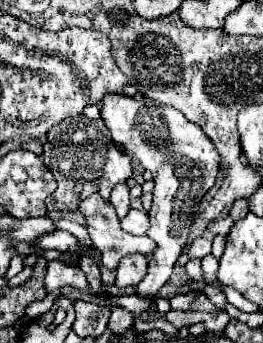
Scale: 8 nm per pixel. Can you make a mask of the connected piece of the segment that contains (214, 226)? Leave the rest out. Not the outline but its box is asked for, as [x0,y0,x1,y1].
[207,216,235,236]

